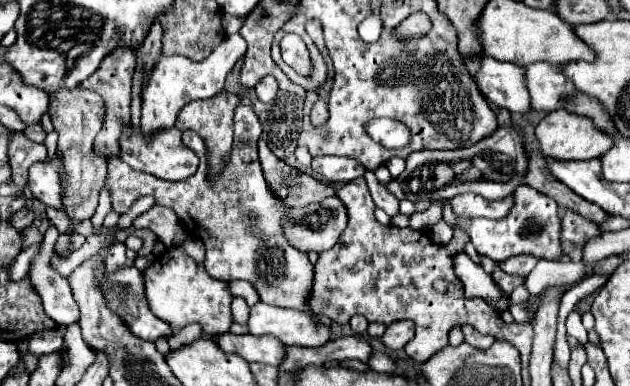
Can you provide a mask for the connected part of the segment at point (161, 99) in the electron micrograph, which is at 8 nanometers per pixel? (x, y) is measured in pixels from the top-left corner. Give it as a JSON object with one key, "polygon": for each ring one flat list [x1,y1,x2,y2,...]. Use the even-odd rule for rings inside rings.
{"polygon":[[229,34,219,48,215,48,205,60,193,62,185,56,165,56,161,54,153,64,141,92,141,128,143,132,155,132,159,128,171,128,179,110,193,100,207,100,223,92,225,78,233,64,245,56,247,44,241,34]]}

